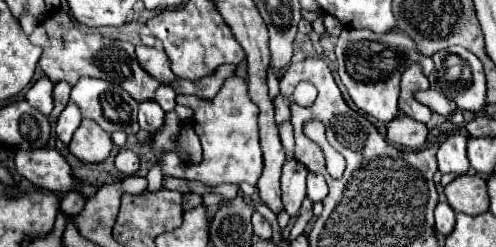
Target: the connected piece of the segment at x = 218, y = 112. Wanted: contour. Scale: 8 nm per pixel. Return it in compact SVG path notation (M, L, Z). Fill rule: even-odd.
M234 74L224 82L222 90L212 100L202 100L198 96L176 96L176 102L192 108L194 112L194 130L202 142L204 160L198 166L184 166L178 156L164 156L162 172L174 178L198 180L206 186L220 186L224 182L248 182L256 186L264 160L258 140L258 106L248 96L248 82Z

